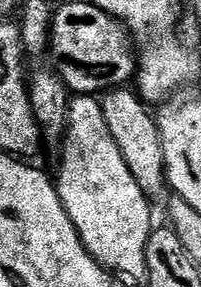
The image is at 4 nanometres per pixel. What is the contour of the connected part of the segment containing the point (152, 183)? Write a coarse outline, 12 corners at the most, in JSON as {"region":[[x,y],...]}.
{"region":[[133,89],[106,91],[103,121],[135,185],[167,195],[163,141]]}

